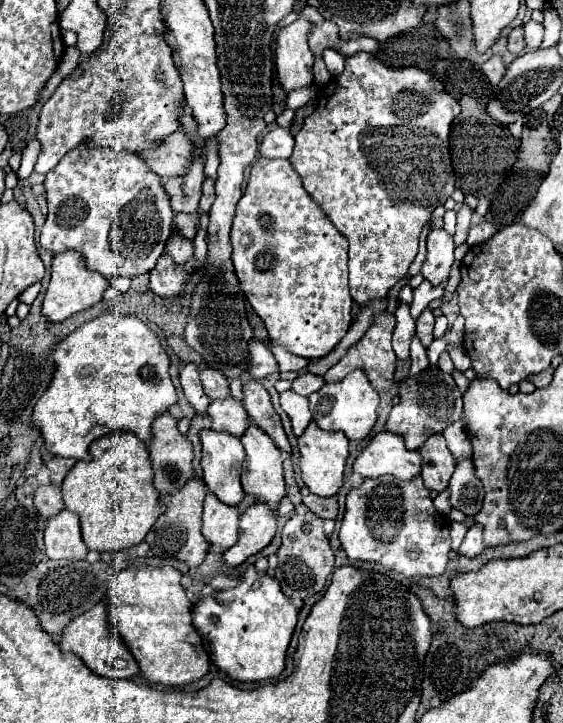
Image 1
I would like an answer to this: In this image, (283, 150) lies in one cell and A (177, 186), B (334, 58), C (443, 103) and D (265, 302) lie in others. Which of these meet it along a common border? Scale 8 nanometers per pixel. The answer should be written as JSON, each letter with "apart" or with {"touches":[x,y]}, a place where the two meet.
{"A":"apart","B":"apart","C":{"touches":[293,148]},"D":{"touches":[273,157]}}

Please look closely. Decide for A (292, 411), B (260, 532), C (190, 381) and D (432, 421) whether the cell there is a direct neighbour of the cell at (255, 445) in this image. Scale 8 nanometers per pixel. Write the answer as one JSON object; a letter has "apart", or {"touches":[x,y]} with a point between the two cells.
{"A":"apart","B":{"touches":[265,502]},"C":"apart","D":"apart"}

